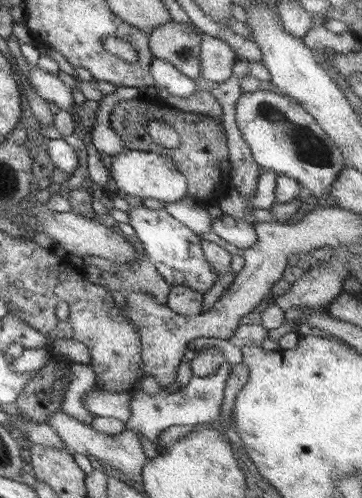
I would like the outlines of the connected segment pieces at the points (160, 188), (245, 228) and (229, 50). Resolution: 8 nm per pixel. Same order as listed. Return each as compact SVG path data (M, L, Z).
M126 150L112 155L109 176L113 187L118 188L122 194L138 196L138 198L154 198L162 202L176 202L187 198L187 178L176 168L176 163L169 156L158 153Z
M223 215L213 220L211 230L240 250L250 248L258 242L255 228L244 219Z
M203 34L200 55L201 78L213 84L227 82L236 64L235 50L220 38Z

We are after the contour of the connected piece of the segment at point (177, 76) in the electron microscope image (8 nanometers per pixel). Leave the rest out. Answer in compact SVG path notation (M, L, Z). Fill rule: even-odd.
M153 57L150 73L155 81L155 88L164 88L172 96L186 98L198 90L198 83L194 79L188 79L182 72L179 72L172 64Z

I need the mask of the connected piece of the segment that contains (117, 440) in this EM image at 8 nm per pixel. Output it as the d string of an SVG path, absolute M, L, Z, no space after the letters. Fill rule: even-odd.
M62 410L55 411L47 418L47 424L58 434L67 451L74 454L82 454L86 457L93 456L104 467L119 471L119 474L125 477L121 478L121 481L141 482L141 471L147 464L148 459L143 452L140 440L138 440L137 432L126 429L121 434L115 436L102 434L102 432L94 430L91 424L85 425L65 414Z

